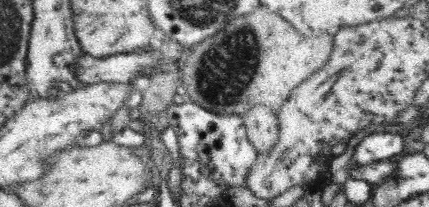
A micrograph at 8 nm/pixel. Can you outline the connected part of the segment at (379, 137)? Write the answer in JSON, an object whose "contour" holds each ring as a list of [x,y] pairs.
{"contour":[[[371,132],[355,146],[351,162],[367,165],[378,161],[388,161],[402,156],[407,147],[401,133]]]}

